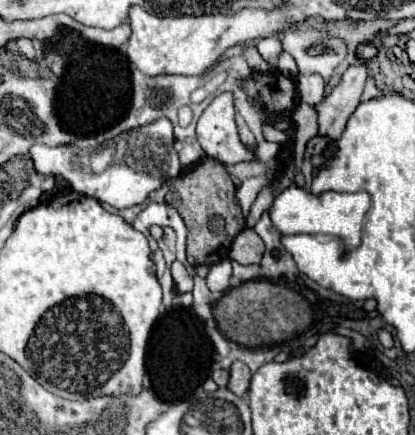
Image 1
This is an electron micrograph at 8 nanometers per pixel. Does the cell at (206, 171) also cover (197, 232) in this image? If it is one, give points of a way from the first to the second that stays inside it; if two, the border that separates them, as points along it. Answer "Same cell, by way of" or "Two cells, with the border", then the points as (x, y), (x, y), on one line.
Same cell, by way of (205, 202)

